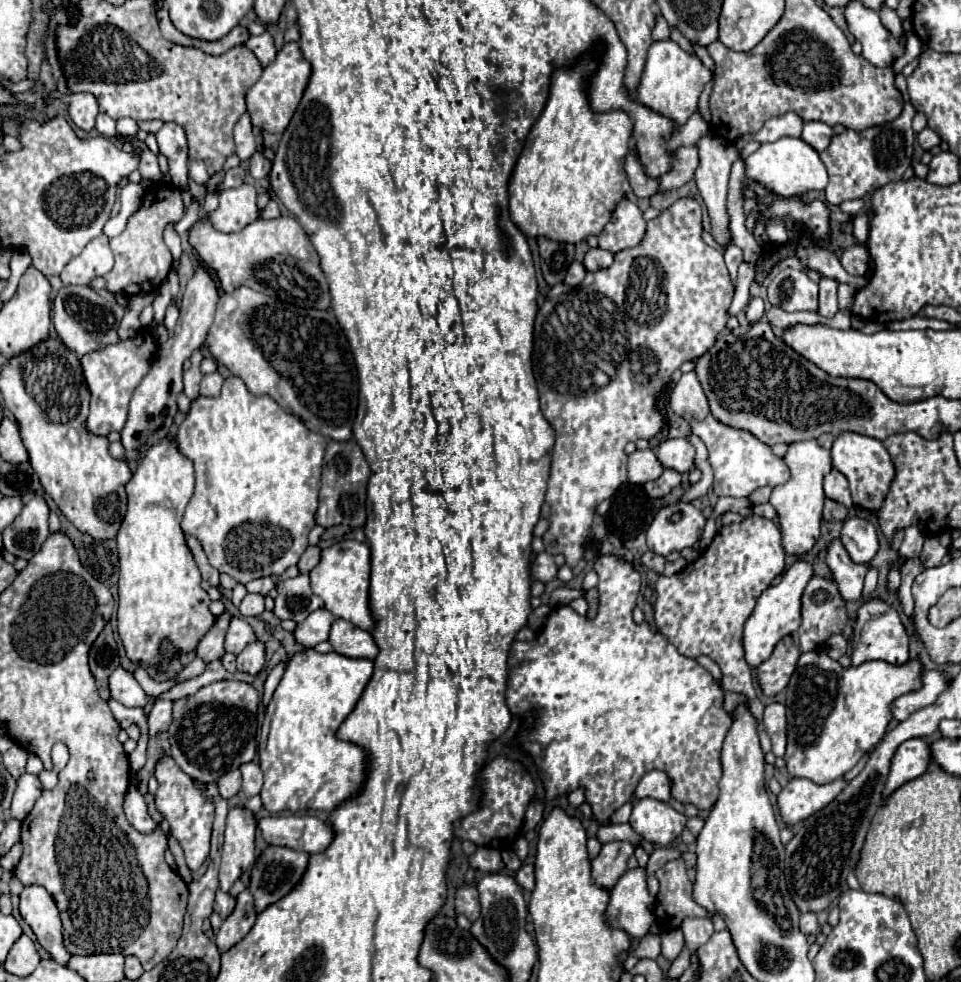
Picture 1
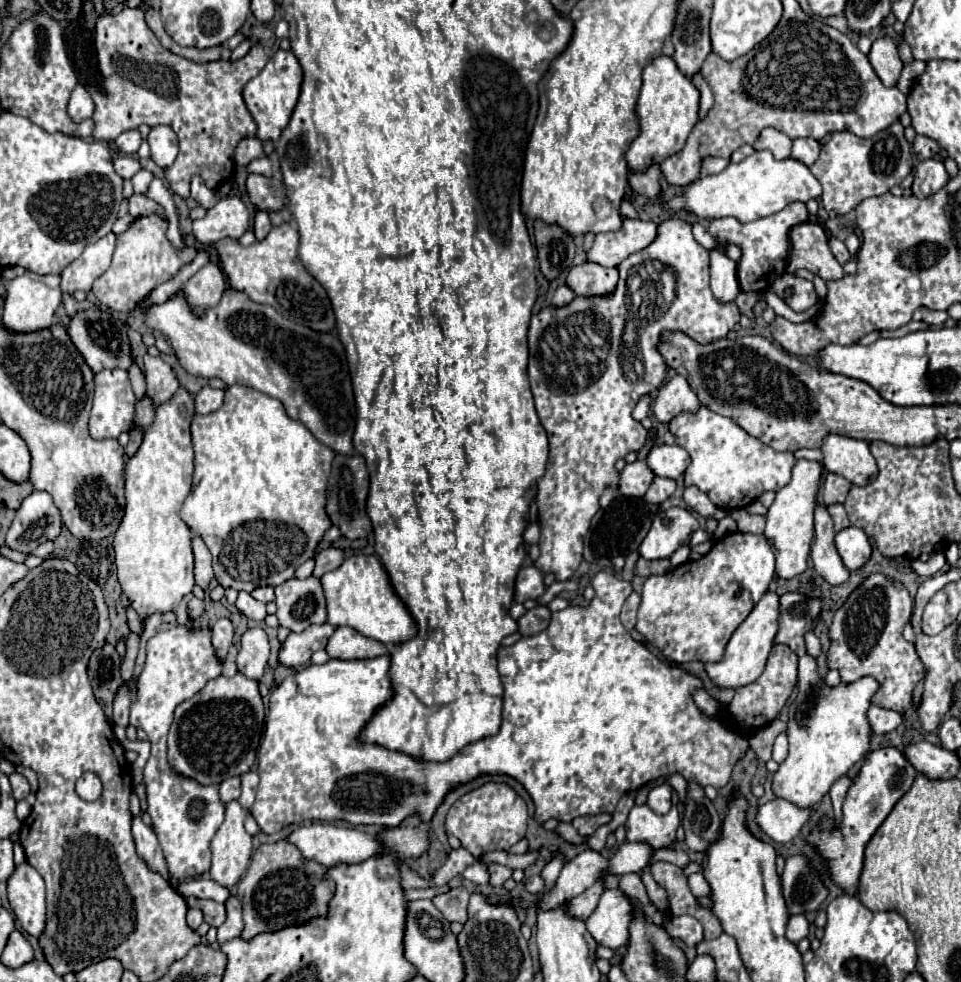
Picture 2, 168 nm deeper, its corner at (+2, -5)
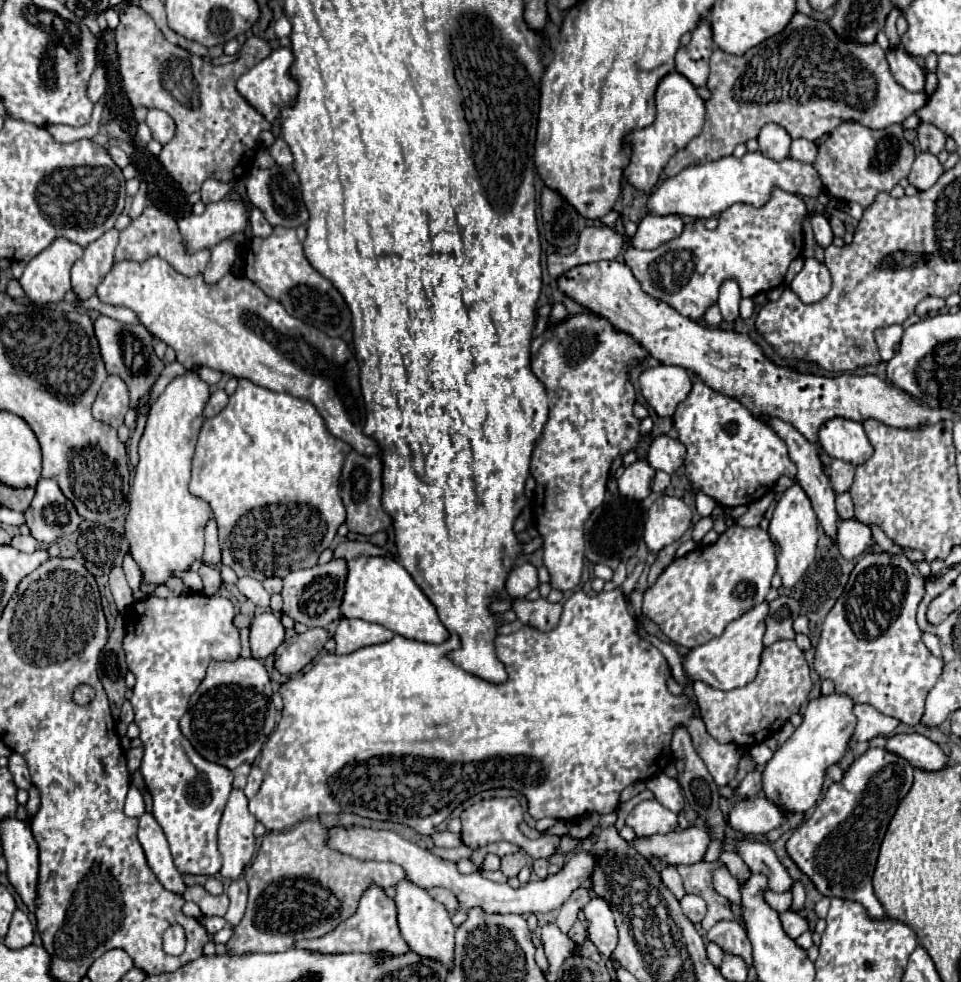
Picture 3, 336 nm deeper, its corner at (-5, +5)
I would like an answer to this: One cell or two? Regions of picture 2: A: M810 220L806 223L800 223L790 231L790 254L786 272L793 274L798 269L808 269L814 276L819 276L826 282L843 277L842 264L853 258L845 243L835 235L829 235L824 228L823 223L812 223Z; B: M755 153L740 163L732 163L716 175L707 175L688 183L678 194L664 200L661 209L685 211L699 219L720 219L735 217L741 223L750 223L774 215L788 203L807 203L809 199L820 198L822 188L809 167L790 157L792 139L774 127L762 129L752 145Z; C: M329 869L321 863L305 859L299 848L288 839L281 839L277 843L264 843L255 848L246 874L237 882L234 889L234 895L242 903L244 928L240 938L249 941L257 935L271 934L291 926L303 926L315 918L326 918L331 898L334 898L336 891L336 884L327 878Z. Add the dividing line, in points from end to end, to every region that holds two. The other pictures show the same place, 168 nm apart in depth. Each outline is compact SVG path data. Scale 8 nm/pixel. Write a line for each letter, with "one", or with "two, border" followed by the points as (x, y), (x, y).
A: two, border (829, 235), (827, 243), (830, 252), (841, 264)
B: two, border (755, 152), (757, 150), (768, 150), (778, 160), (789, 156)
C: one

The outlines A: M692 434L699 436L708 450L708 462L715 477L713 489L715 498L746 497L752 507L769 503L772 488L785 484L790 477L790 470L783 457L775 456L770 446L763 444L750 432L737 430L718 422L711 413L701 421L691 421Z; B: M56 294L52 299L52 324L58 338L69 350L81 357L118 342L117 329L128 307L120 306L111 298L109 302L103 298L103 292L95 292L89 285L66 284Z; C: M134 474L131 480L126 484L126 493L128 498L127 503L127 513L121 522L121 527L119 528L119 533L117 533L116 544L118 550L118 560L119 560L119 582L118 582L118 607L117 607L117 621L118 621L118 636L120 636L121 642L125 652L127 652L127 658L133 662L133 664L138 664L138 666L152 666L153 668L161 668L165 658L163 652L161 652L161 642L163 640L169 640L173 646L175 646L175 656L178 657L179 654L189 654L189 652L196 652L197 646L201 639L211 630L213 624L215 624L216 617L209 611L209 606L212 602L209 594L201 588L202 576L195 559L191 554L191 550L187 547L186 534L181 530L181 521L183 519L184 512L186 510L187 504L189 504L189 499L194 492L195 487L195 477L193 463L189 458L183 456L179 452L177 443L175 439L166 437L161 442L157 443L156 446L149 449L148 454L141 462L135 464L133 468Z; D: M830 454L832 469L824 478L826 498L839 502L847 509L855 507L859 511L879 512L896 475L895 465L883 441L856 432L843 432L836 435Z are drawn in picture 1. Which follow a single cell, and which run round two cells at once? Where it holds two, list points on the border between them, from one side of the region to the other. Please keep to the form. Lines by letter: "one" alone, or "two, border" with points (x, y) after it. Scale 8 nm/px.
A: two, border (771, 489), (768, 486), (760, 487), (755, 489), (747, 498)
B: one
C: one
D: two, border (832, 468), (835, 467), (847, 480), (851, 501), (854, 506)

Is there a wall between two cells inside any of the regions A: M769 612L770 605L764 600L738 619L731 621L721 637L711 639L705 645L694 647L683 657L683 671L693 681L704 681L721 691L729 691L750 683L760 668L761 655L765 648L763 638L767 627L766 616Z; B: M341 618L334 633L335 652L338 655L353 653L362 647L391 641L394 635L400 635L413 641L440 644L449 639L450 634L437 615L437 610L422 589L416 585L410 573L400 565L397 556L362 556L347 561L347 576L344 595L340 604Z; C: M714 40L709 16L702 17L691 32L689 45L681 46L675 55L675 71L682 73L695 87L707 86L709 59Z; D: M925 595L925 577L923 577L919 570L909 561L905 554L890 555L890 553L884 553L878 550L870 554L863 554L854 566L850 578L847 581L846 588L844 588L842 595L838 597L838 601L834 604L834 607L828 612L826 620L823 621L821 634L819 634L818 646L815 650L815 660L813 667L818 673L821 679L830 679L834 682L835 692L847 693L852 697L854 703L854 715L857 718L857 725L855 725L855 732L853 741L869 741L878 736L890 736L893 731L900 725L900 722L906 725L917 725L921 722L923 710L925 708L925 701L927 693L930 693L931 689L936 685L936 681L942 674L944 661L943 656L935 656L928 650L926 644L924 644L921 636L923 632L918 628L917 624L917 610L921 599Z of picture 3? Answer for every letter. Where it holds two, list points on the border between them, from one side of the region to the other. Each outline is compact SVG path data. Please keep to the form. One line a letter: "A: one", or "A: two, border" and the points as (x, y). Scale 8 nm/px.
A: one
B: two, border (342, 617), (361, 618), (375, 622), (389, 628), (395, 634)
C: one
D: two, border (854, 704), (857, 702), (869, 703), (880, 712), (896, 716), (901, 721)

